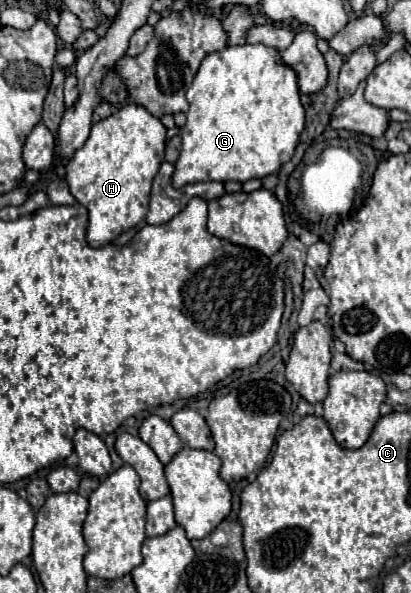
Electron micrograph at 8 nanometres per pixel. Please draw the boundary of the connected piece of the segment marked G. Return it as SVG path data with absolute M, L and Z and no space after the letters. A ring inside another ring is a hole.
M265 44L227 46L203 58L191 88L187 90L189 112L187 124L181 130L183 146L175 162L173 186L183 188L193 182L247 182L251 178L265 178L279 172L279 168L293 156L299 134L305 126L305 110L299 100L297 74L281 62L279 50Z

